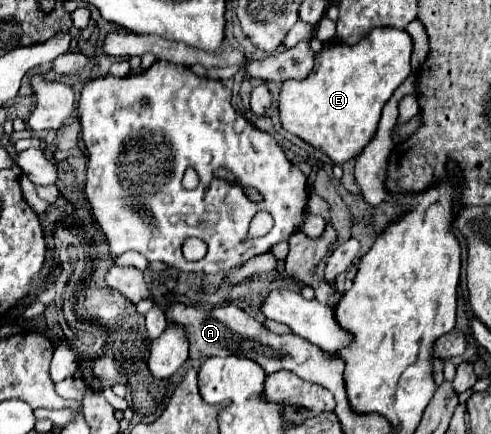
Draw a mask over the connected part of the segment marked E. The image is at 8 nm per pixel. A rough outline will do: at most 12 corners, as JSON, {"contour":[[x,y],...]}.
{"contour":[[412,39],[326,45],[286,81],[282,127],[336,163],[362,153],[410,75]]}

